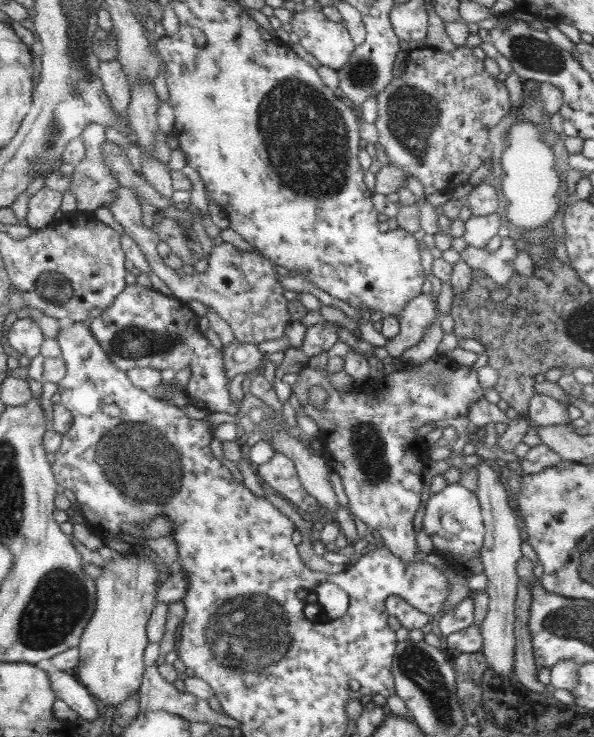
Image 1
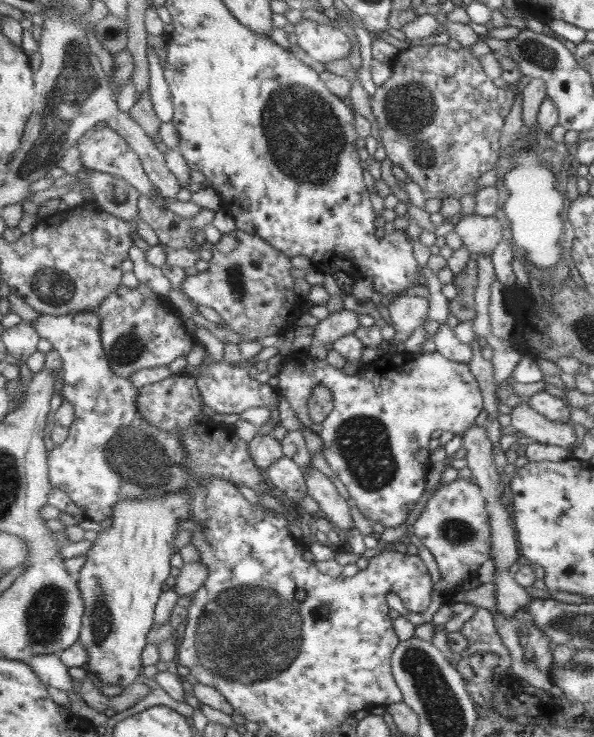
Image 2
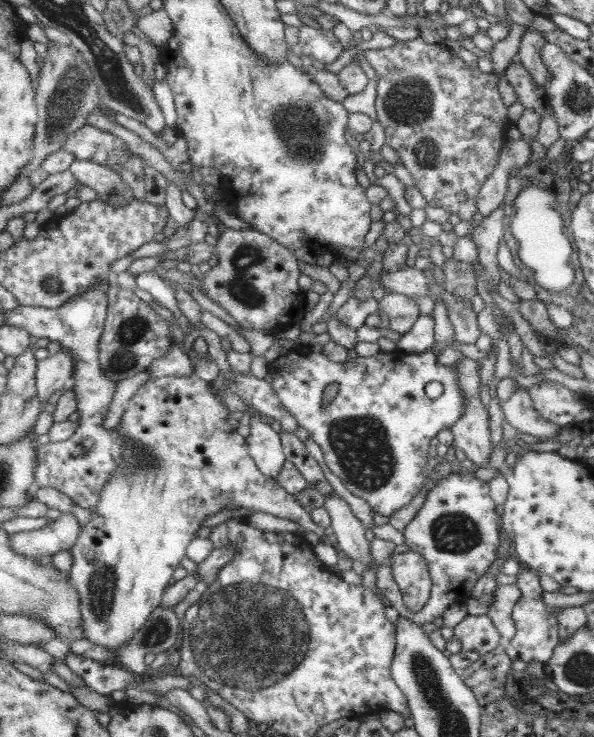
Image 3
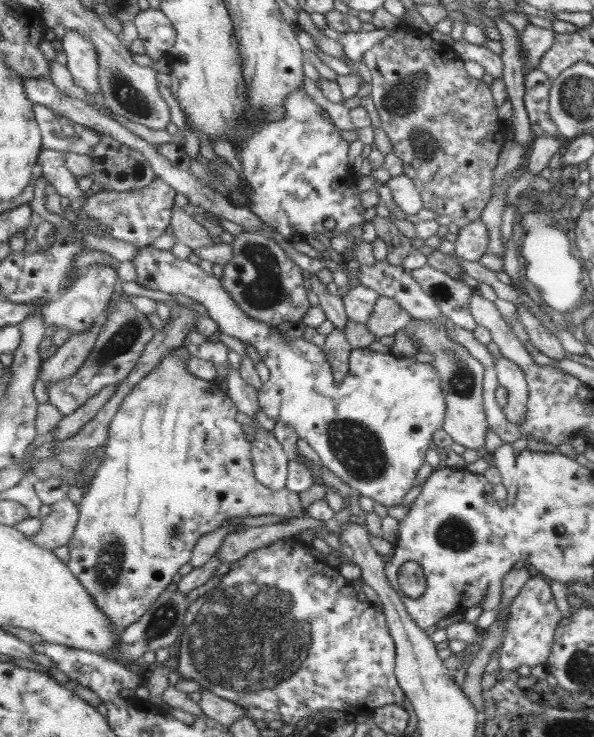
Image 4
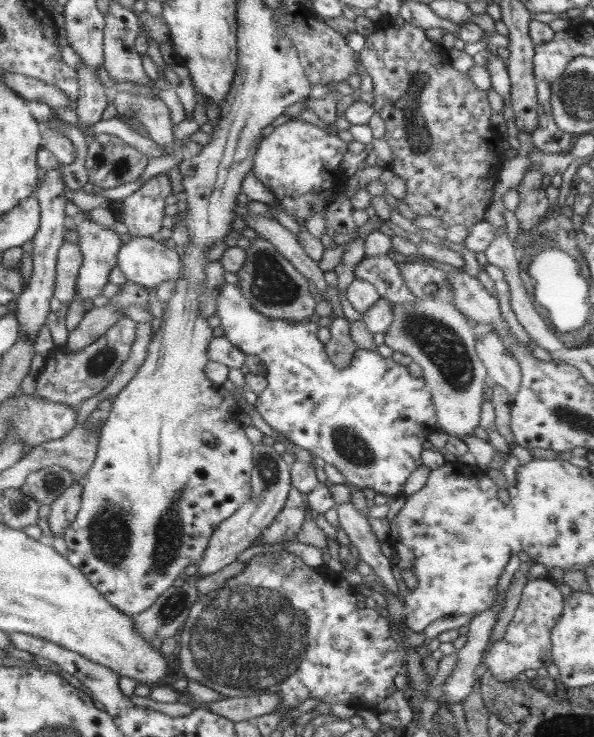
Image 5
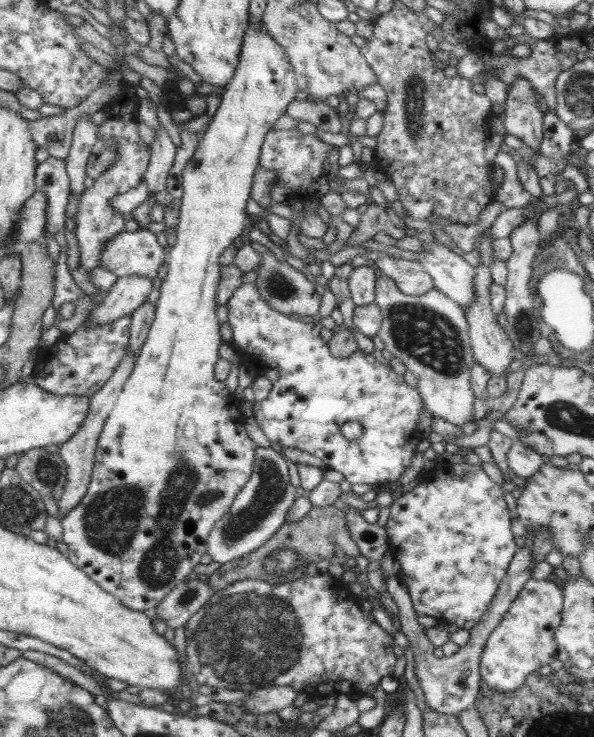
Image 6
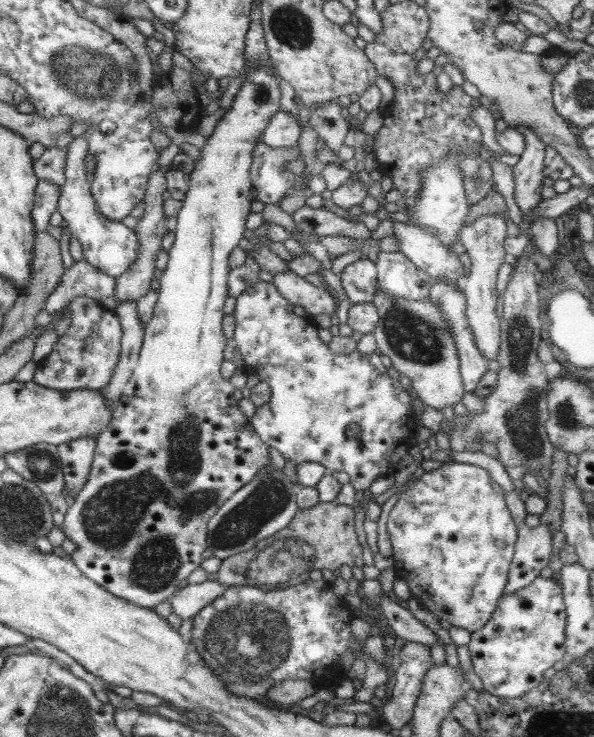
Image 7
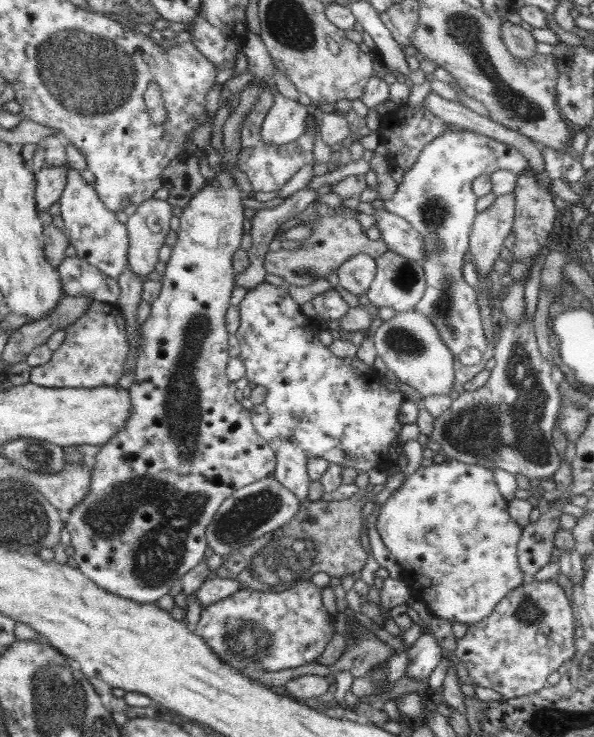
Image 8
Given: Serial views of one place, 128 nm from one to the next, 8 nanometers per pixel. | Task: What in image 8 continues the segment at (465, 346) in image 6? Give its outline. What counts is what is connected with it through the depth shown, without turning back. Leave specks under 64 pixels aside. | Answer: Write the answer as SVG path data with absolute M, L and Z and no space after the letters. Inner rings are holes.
M397 312L388 321L378 322L373 337L374 349L382 369L391 370L403 383L415 388L419 395L449 394L454 388L454 358L442 342L436 327L420 312Z

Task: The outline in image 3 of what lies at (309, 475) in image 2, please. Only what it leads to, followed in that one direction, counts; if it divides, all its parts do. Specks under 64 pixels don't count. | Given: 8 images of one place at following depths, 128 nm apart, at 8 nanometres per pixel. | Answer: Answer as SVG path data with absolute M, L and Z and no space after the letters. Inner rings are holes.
M336 493L325 496L324 509L328 511L336 537L336 548L341 556L360 560L364 566L372 560L370 541L364 537L366 527L356 518L349 505Z

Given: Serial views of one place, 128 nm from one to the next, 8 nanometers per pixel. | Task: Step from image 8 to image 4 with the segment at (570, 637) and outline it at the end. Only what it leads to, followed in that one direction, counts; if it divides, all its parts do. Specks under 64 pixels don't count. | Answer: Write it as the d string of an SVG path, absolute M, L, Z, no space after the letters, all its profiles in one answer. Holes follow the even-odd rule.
M530 577L509 606L510 612L503 642L498 649L499 663L504 670L523 670L537 664L546 664L556 627L561 616L552 596L550 584L541 577Z

